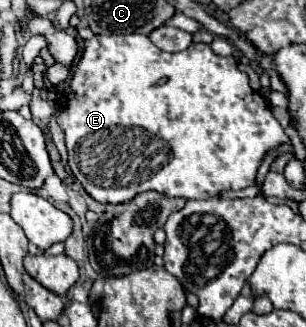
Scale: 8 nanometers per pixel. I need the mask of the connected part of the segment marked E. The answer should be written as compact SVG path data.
M97 34L91 40L87 40L83 56L75 66L71 86L67 94L63 94L61 98L57 122L65 132L65 144L69 150L69 168L73 176L83 184L85 192L101 204L123 204L135 198L139 192L147 192L147 190L155 190L159 194L165 194L171 198L177 196L185 200L211 198L221 190L241 190L255 182L257 168L261 166L263 158L271 150L275 150L281 144L289 144L289 136L285 134L281 124L273 118L267 100L249 86L247 74L237 68L237 60L233 56L217 56L213 54L209 44L191 44L183 52L169 54L159 50L145 34Z

